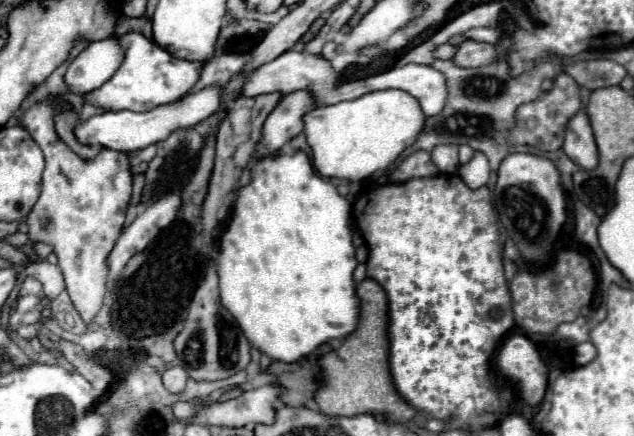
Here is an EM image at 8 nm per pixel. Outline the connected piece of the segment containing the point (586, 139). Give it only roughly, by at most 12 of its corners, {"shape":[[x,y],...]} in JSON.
{"shape":[[585,113],[565,127],[565,155],[581,169],[599,161],[593,131]]}

